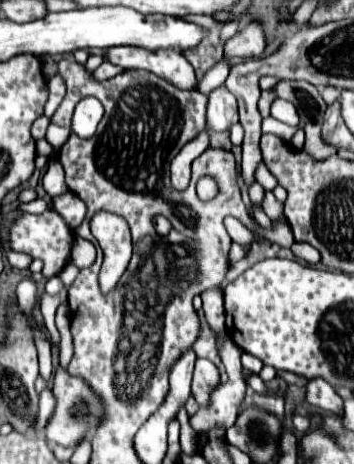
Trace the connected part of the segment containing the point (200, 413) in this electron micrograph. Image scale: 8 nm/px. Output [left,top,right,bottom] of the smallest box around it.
[190,343,246,433]

